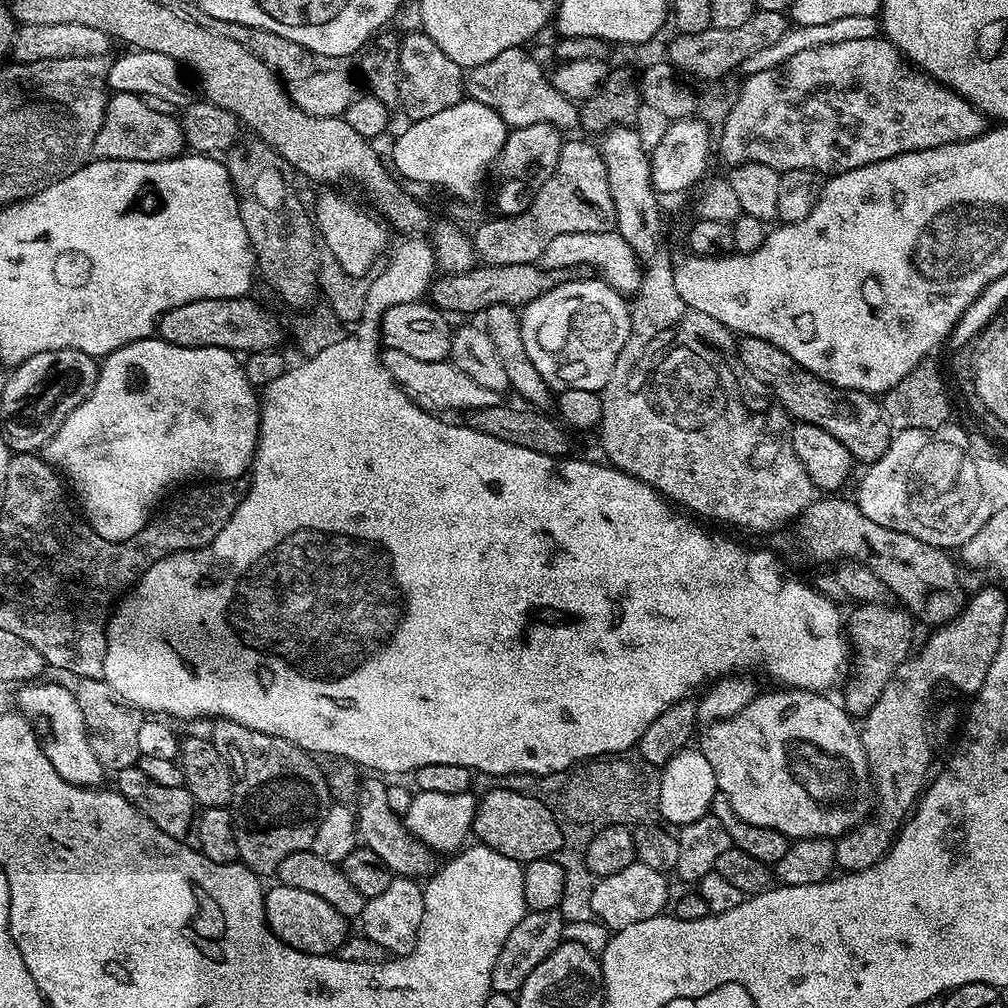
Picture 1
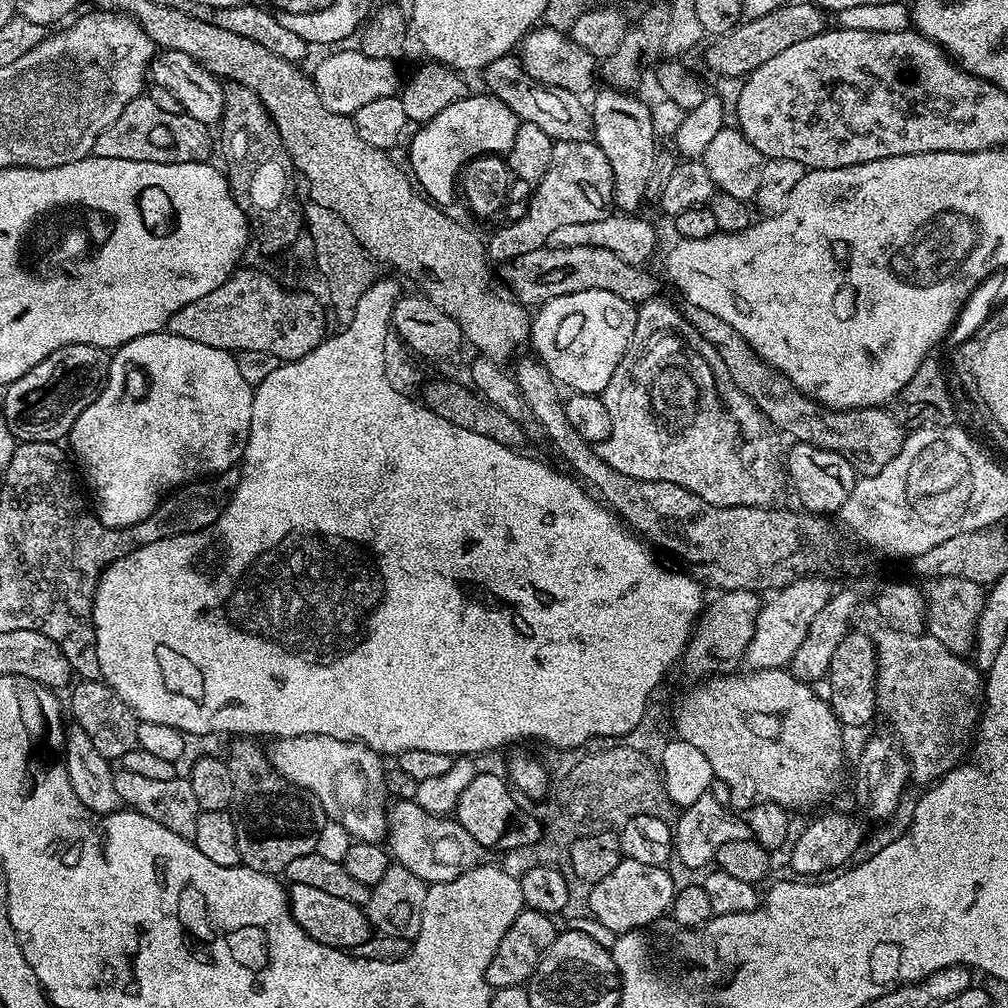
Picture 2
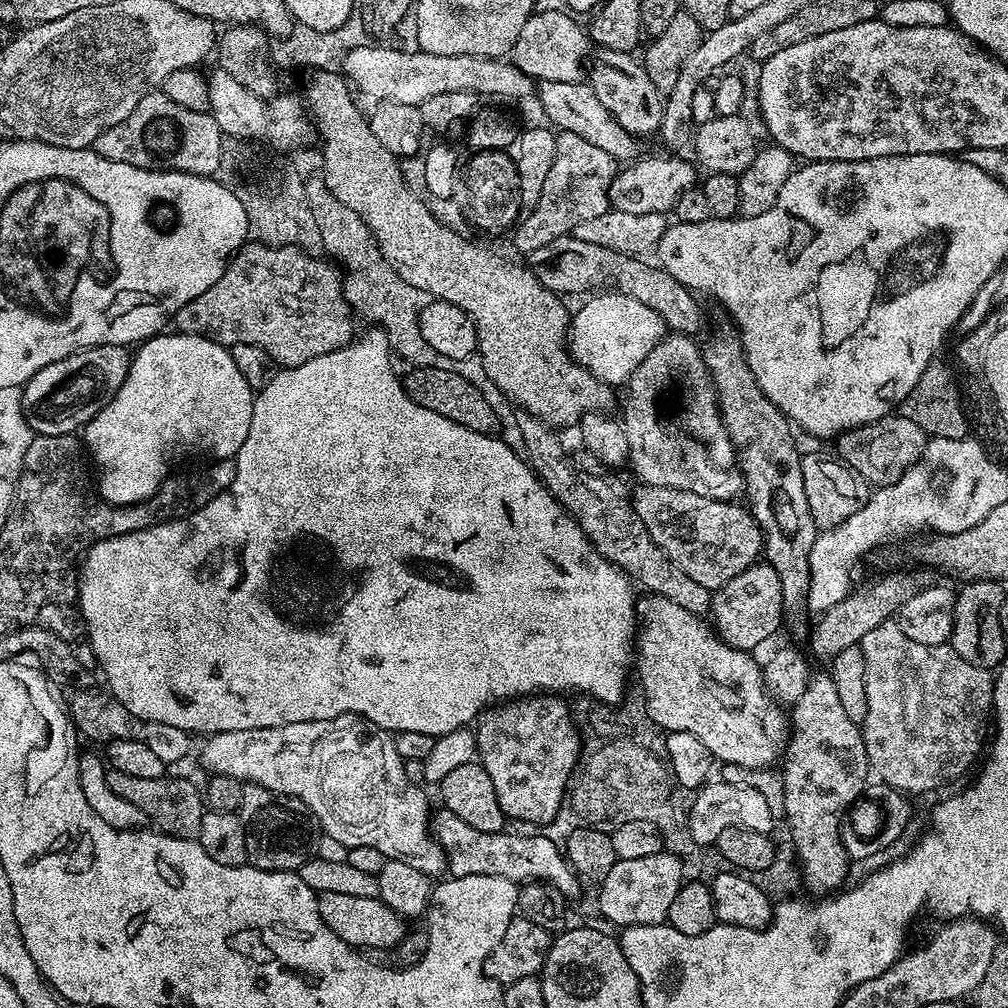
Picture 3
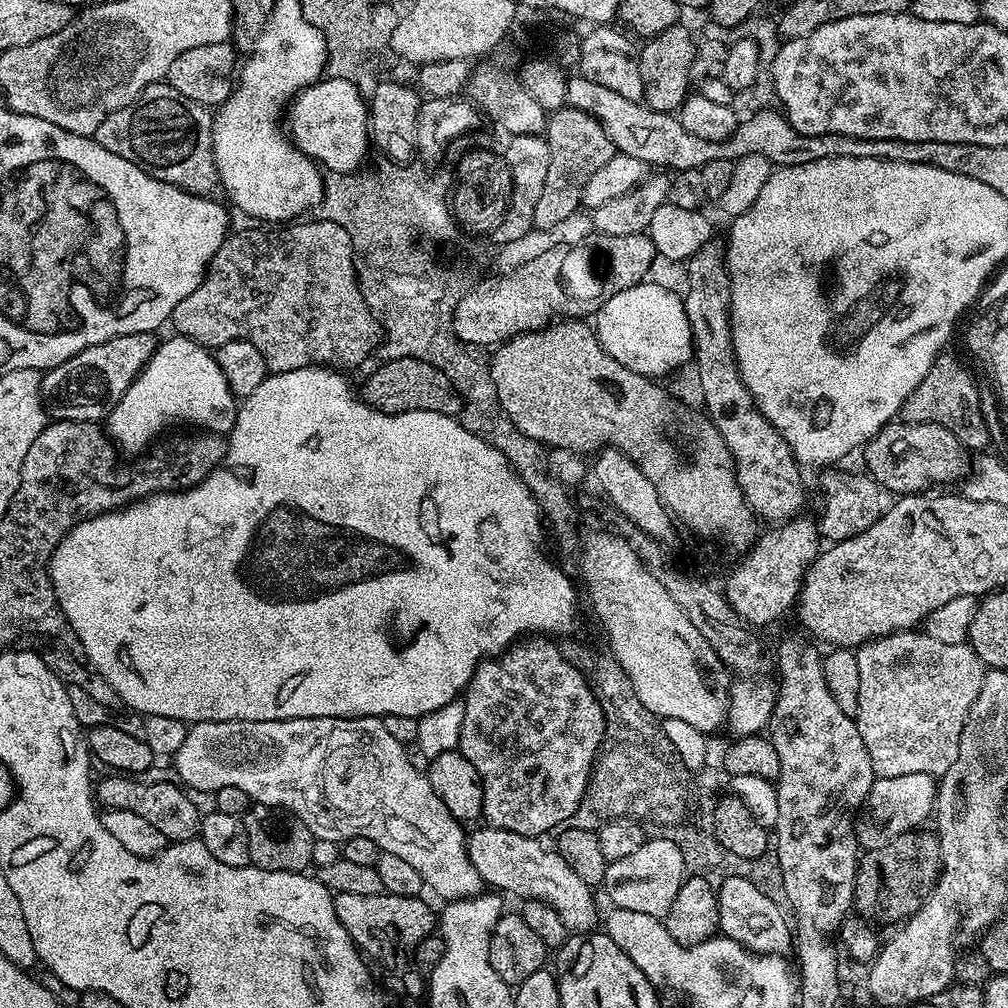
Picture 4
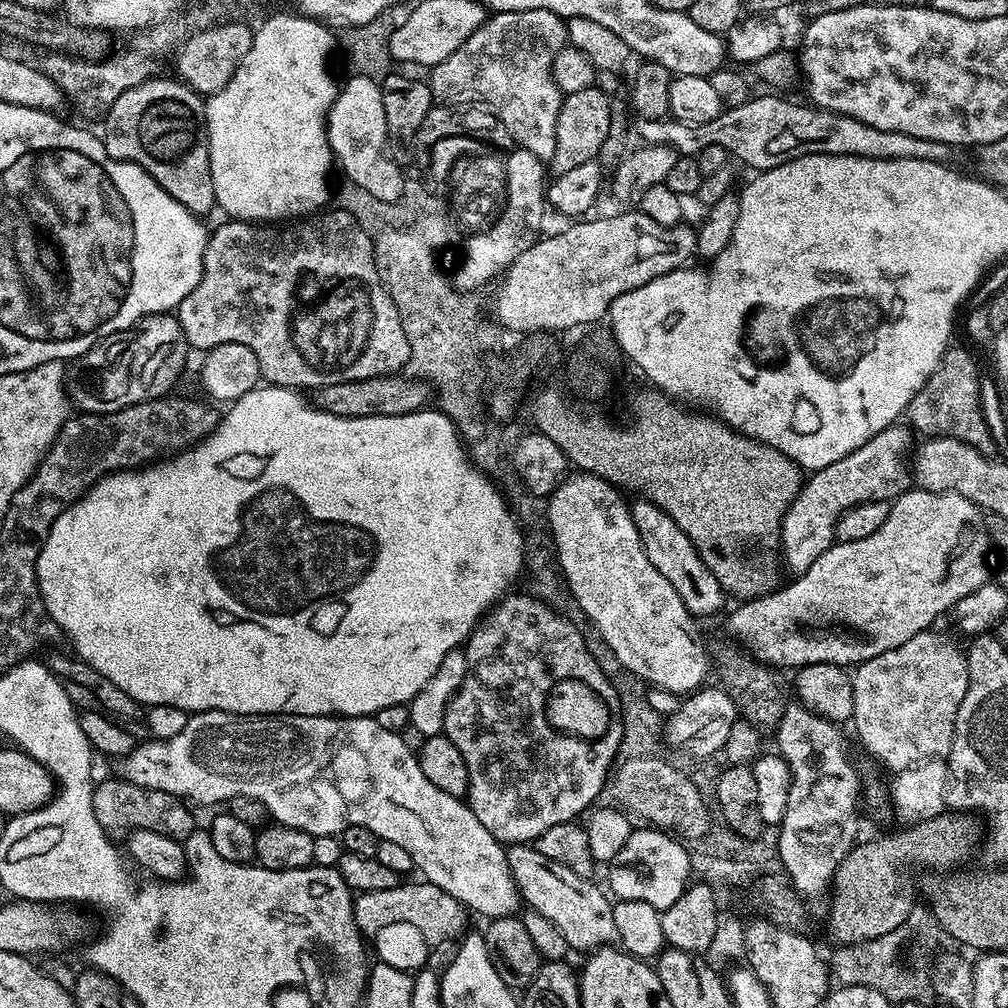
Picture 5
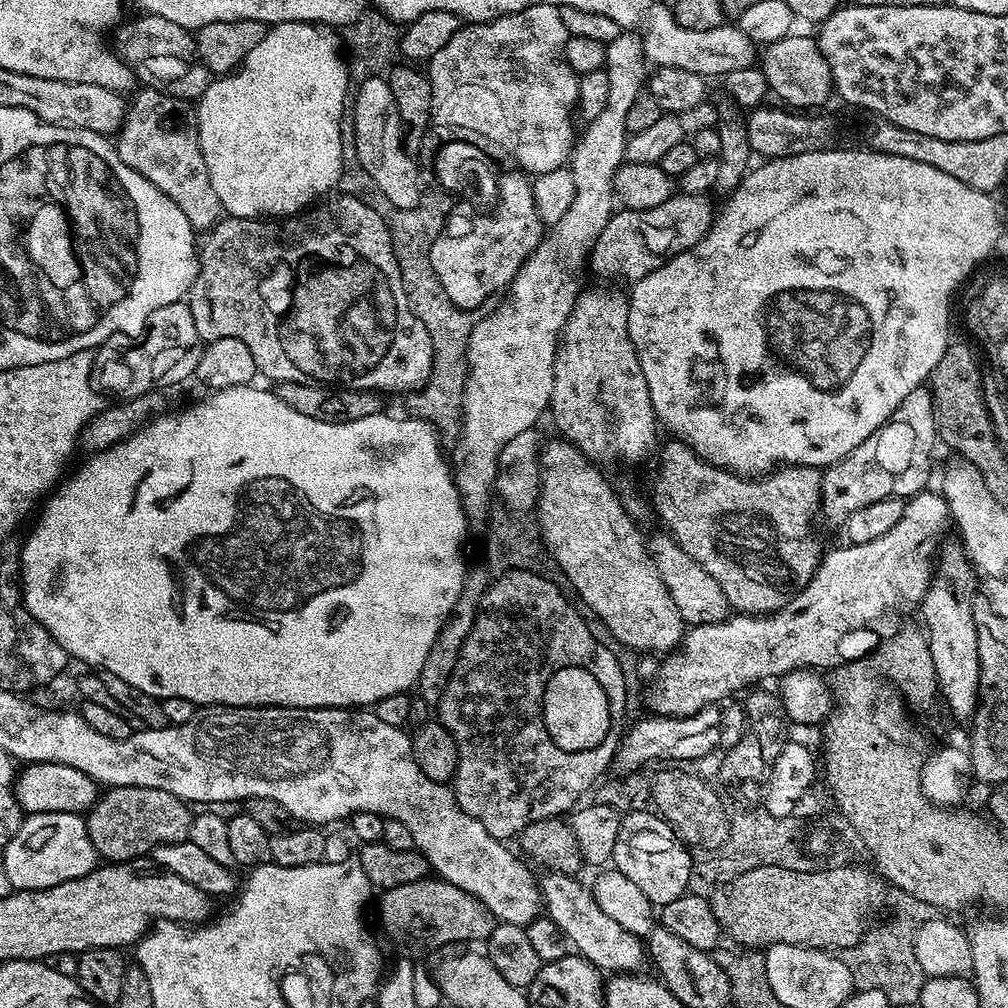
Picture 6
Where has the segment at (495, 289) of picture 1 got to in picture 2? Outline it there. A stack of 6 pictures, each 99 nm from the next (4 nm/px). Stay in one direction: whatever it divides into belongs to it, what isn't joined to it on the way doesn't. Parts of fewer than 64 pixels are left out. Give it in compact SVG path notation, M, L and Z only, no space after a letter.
M545 246L505 261L499 268L501 268L500 274L504 278L505 286L503 285L503 287L525 306L539 306L545 304L550 298L562 298L562 294L578 294L578 290L610 290L610 294L618 294L618 298L629 300L633 306L639 306L657 295L656 280L646 272L648 270L645 267L628 263L625 259L618 257L614 251L605 250L602 247L550 248Z

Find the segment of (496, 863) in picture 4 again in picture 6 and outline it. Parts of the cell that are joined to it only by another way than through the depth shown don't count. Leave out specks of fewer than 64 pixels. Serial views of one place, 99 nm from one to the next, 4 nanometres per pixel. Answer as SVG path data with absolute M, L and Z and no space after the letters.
M545 871L539 877L542 906L547 916L566 934L569 945L579 955L585 956L595 968L604 974L636 974L644 962L646 964L646 944L643 939L630 930L622 930L618 922L609 916L594 902L591 887L579 884L576 876L568 876L565 872Z

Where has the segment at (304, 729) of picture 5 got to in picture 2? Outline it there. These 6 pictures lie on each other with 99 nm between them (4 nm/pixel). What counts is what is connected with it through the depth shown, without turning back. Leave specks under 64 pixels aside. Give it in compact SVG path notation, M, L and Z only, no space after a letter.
M285 736L277 739L273 744L276 745L270 748L270 759L276 773L279 776L285 776L297 788L314 794L325 817L344 826L351 834L353 841L361 840L379 844L387 837L388 813L386 809L390 804L390 793L386 771L384 772L383 762L385 763L385 761L382 759L381 753L367 748L365 744L329 736Z

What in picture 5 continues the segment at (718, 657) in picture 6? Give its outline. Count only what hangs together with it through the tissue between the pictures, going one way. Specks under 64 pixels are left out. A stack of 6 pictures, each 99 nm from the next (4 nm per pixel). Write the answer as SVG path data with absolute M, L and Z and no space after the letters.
M923 490L903 492L902 495L891 501L886 522L882 522L882 526L878 526L878 530L874 530L874 534L870 534L870 538L858 538L858 542L833 543L832 547L826 550L826 554L822 554L822 558L818 558L818 562L814 562L814 566L810 566L810 570L799 573L793 579L796 580L793 584L788 584L785 588L777 587L766 596L757 596L754 600L737 603L737 608L733 610L732 617L728 620L728 628L745 644L743 647L755 659L761 660L763 664L777 670L785 670L784 668L799 670L808 664L838 664L841 666L862 664L867 659L877 657L878 654L885 654L891 648L902 646L904 642L909 642L910 638L914 638L919 632L929 631L933 627L931 624L943 612L944 615L951 613L956 603L962 598L966 598L966 594L974 594L974 590L989 583L988 551L991 548L993 551L994 540L990 532L988 536L984 518L986 518L985 513L977 504L962 498L962 494L957 492L926 492Z

